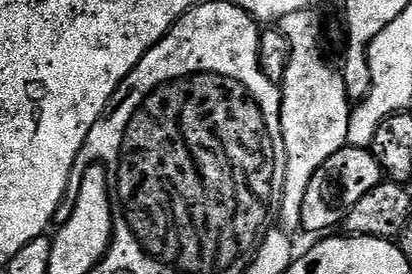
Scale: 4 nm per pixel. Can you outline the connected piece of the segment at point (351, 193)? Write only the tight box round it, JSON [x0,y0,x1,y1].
[301,146,385,235]

